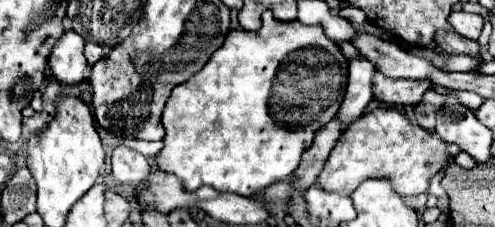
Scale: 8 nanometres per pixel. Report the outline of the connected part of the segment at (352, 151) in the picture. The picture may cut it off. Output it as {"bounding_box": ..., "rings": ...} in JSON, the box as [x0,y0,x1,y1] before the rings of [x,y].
{"bounding_box":[316,108,448,198],"rings":[[[376,108],[360,116],[342,132],[324,164],[324,170],[318,174],[316,186],[326,192],[350,196],[364,180],[386,178],[392,182],[392,188],[406,198],[428,192],[430,178],[444,170],[448,162],[448,144],[444,144],[440,136],[426,132],[418,124],[414,126],[396,108]]]}

